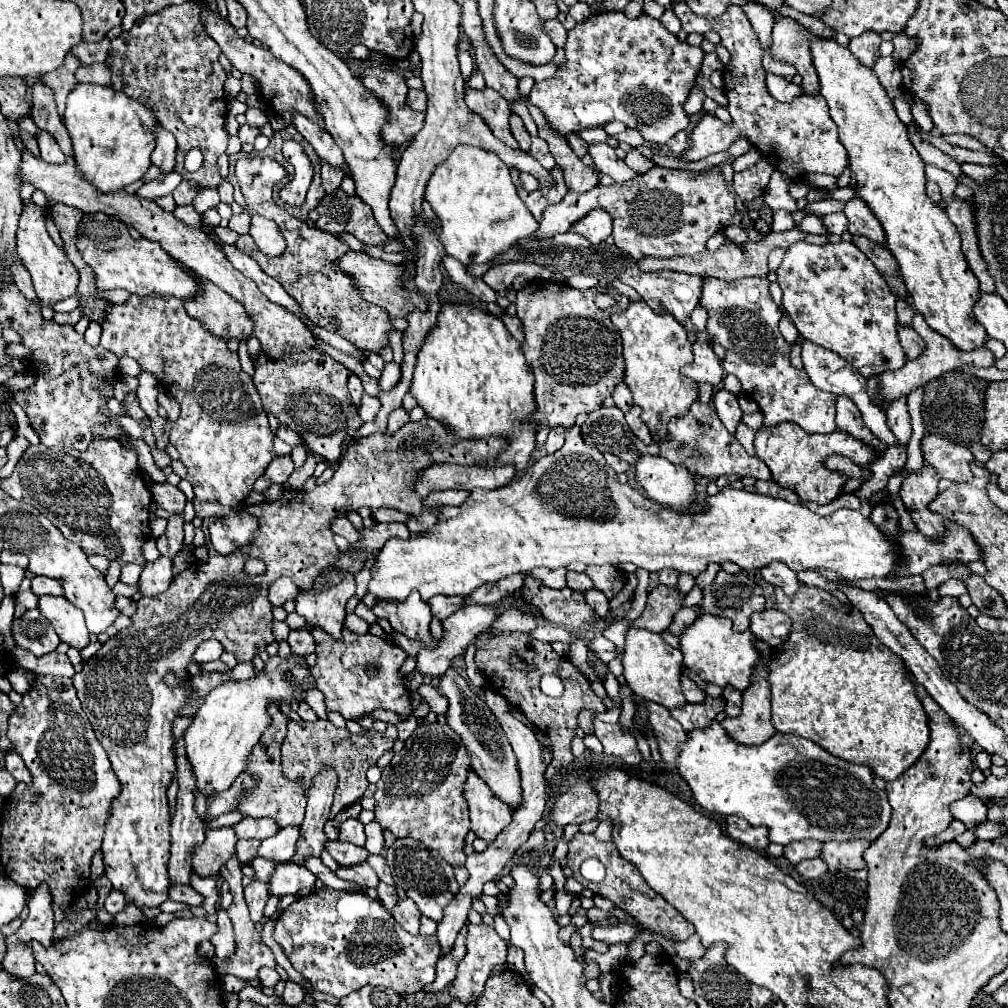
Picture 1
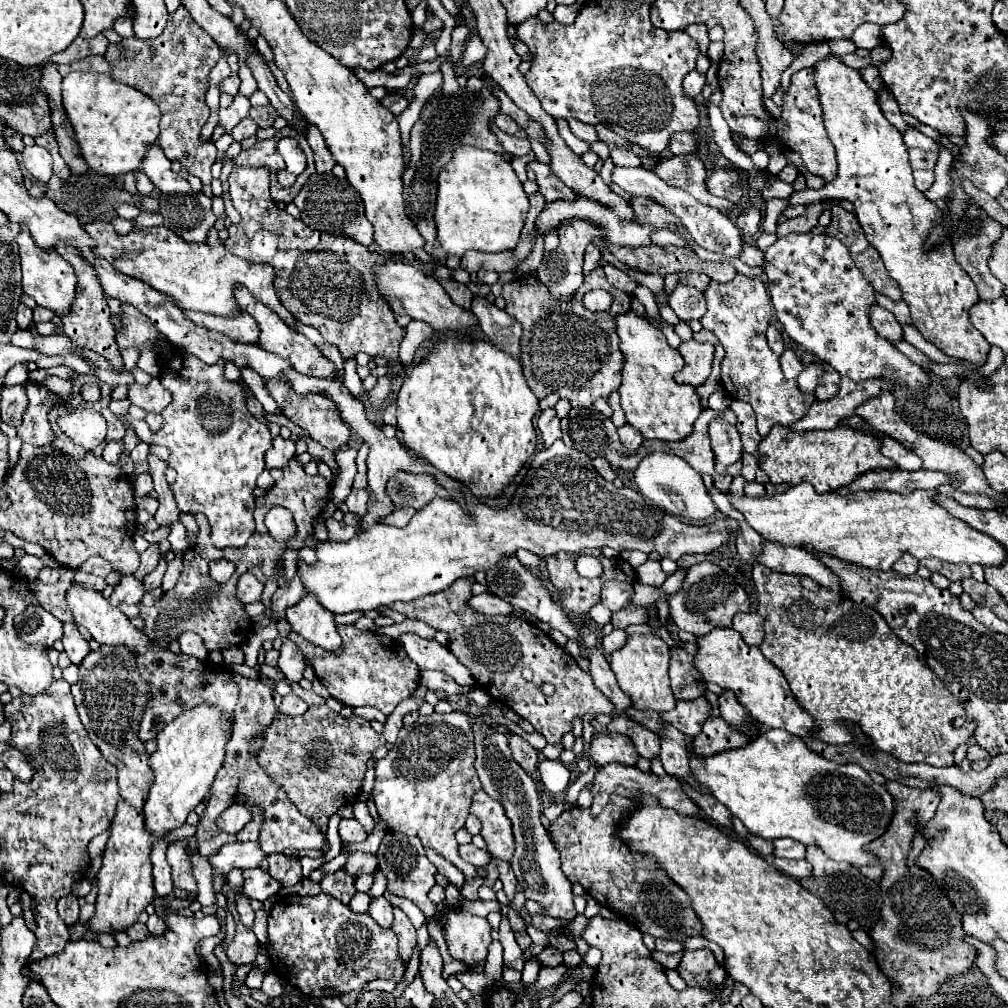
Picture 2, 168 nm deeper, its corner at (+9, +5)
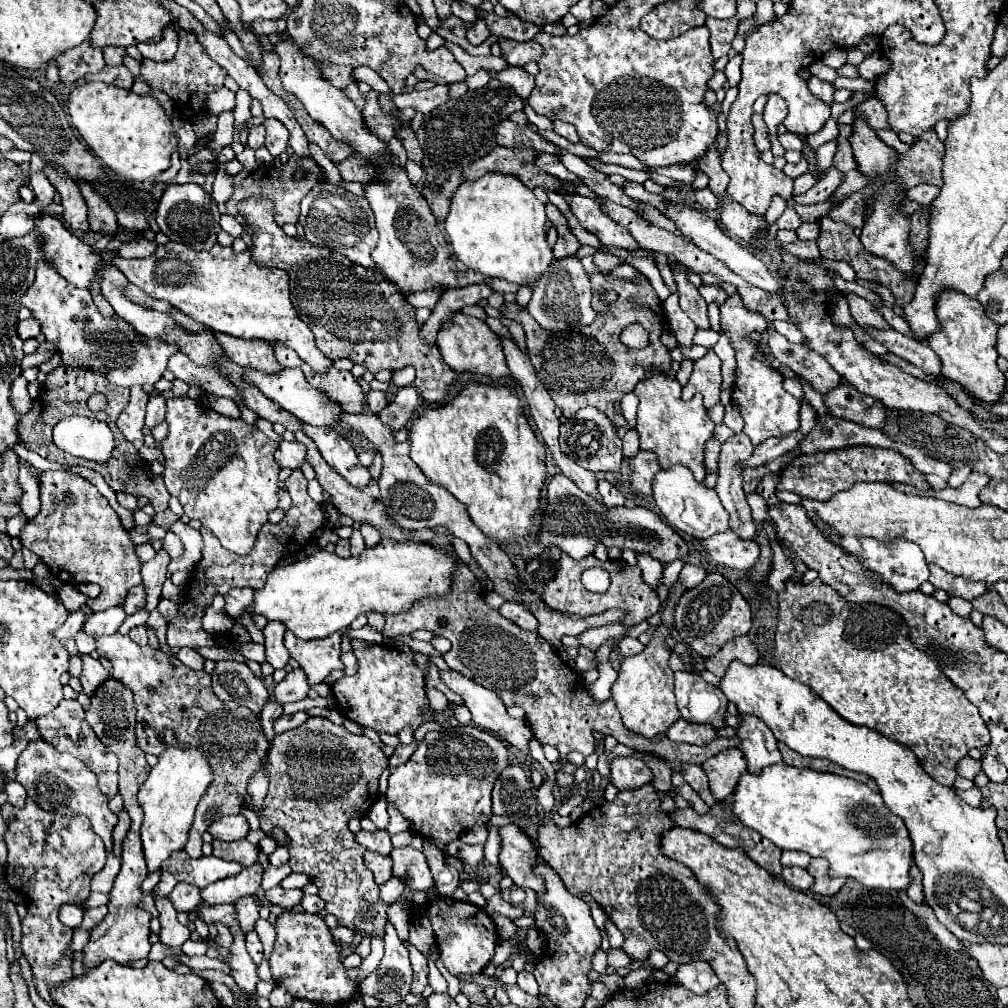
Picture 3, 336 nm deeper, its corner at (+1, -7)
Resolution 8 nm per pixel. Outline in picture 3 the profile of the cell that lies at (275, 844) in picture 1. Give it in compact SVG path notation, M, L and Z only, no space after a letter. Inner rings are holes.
M176 851L172 853L172 857L168 857L168 861L164 861L160 869L162 875L158 885L154 887L154 893L156 897L168 897L178 883L192 883L204 889L212 881L218 881L220 877L230 877L232 873L240 873L240 869L242 867L236 865L234 861L224 861L214 855L192 859L184 851Z

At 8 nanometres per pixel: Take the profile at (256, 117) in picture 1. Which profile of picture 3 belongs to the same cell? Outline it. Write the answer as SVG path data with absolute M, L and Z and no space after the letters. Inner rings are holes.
M266 119L264 127L266 127L266 149L274 159L278 159L288 147L288 129L284 129L284 125L280 125L280 121L276 119Z

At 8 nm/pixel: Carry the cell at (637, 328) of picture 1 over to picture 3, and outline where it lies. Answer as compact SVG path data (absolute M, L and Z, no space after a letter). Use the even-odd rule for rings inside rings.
M648 369L650 379L636 385L634 395L638 397L638 425L640 433L640 449L652 451L658 457L662 469L670 469L676 463L684 463L694 471L694 477L702 483L706 477L704 465L704 443L712 437L714 421L708 417L708 411L702 405L702 399L696 395L690 401L682 401L682 387L670 375Z

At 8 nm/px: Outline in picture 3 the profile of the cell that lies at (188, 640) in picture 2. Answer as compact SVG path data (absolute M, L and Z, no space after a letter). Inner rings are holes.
M182 647L178 653L176 653L176 657L178 657L178 661L180 663L184 663L186 667L190 667L190 669L202 669L204 667L204 659L194 651L194 649L190 649L190 647Z

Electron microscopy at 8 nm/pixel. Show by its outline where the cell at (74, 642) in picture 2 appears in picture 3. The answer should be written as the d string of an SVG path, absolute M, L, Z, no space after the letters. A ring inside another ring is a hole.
M80 655L80 657L82 657L82 663L84 663L84 669L82 669L82 675L80 675L80 683L84 687L84 693L88 697L92 697L96 693L96 689L110 679L110 671L104 669L100 665L100 661L92 659L90 655Z

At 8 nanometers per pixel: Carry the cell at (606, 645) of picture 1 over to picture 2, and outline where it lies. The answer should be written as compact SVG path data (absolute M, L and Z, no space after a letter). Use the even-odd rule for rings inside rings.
M614 629L610 635L602 637L602 649L606 653L614 653L616 649L620 649L626 643L626 633L624 629Z

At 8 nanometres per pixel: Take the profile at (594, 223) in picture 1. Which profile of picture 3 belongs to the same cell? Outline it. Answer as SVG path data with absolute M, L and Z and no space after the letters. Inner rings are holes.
M556 259L548 267L548 273L534 285L532 289L532 299L526 305L528 313L536 319L536 323L546 329L546 331L562 331L570 327L582 327L590 325L596 317L594 309L590 307L592 299L592 287L590 279L580 263L580 259Z

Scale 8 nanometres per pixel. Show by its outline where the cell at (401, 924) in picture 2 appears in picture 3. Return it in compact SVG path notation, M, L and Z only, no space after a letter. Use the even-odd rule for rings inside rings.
M408 945L408 951L410 951L410 963L412 963L412 969L414 969L414 981L412 981L412 989L410 993L420 997L424 987L428 985L428 961L426 957L414 947L414 945Z

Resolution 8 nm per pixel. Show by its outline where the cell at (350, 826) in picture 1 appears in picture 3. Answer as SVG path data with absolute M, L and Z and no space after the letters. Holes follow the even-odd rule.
M360 831L360 833L356 833L356 841L360 845L364 845L366 849L382 853L382 855L390 855L390 851L392 851L388 831Z

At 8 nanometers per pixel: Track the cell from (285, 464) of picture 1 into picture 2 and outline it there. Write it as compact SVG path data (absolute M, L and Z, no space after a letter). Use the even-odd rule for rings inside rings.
M278 435L272 443L274 445L266 451L266 469L284 469L294 457L294 441Z

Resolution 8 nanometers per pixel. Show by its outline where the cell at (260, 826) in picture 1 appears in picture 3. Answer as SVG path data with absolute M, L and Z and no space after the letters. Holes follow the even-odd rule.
M228 815L228 817L220 817L218 821L214 821L210 827L208 827L210 835L214 839L220 839L220 841L238 841L238 839L244 839L246 833L250 831L246 819L242 815Z

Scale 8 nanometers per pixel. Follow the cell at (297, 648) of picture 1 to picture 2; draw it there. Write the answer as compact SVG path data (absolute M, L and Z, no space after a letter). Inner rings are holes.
M286 637L284 643L282 643L278 667L280 667L280 671L282 671L290 681L300 681L300 679L302 679L306 661L304 661L304 655L300 653L298 645L296 645L290 637Z

